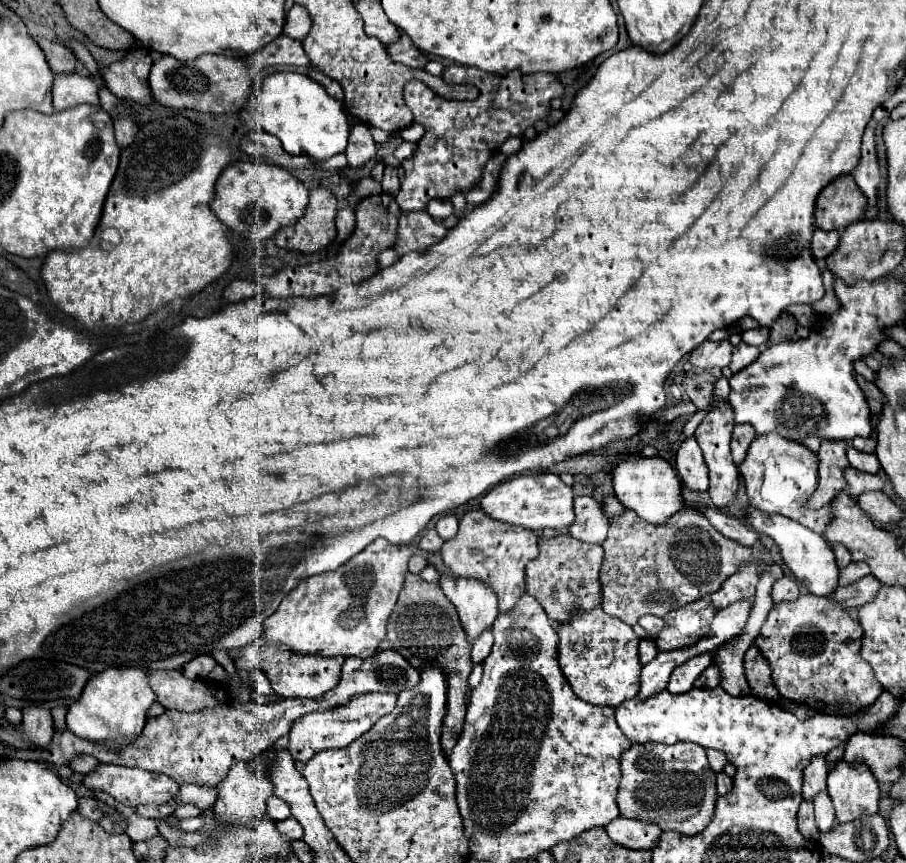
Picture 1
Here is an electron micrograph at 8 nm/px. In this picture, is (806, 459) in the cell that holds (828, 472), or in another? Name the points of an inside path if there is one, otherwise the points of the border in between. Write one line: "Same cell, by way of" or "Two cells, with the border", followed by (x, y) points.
Two cells, with the border (818, 452), (820, 459), (818, 487), (812, 494), (812, 497), (806, 502), (806, 507), (811, 510), (818, 510), (831, 503)

